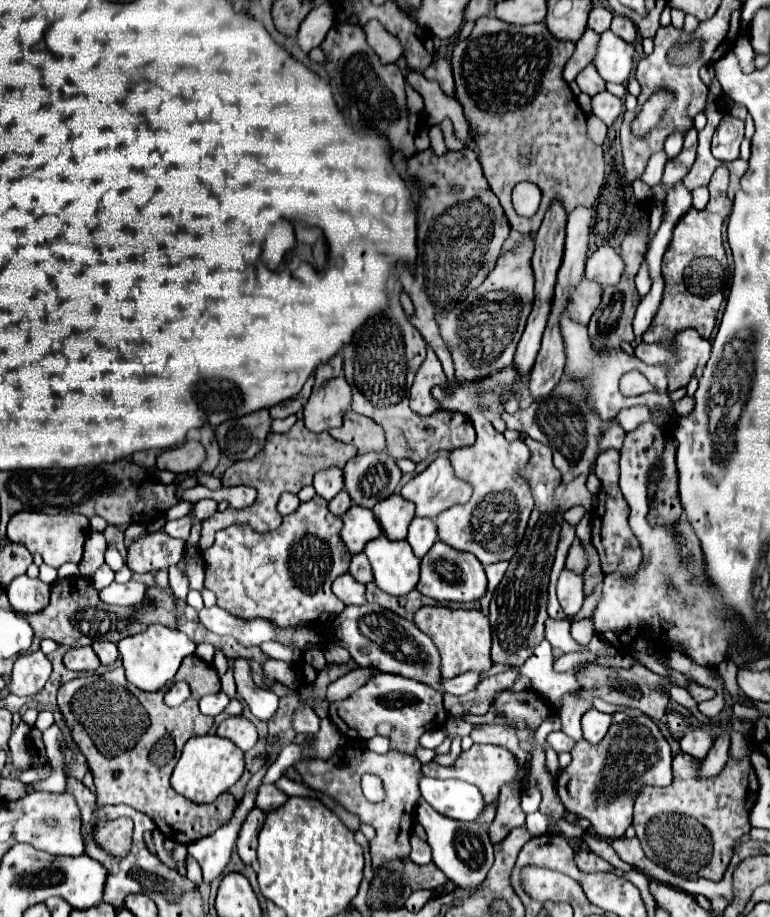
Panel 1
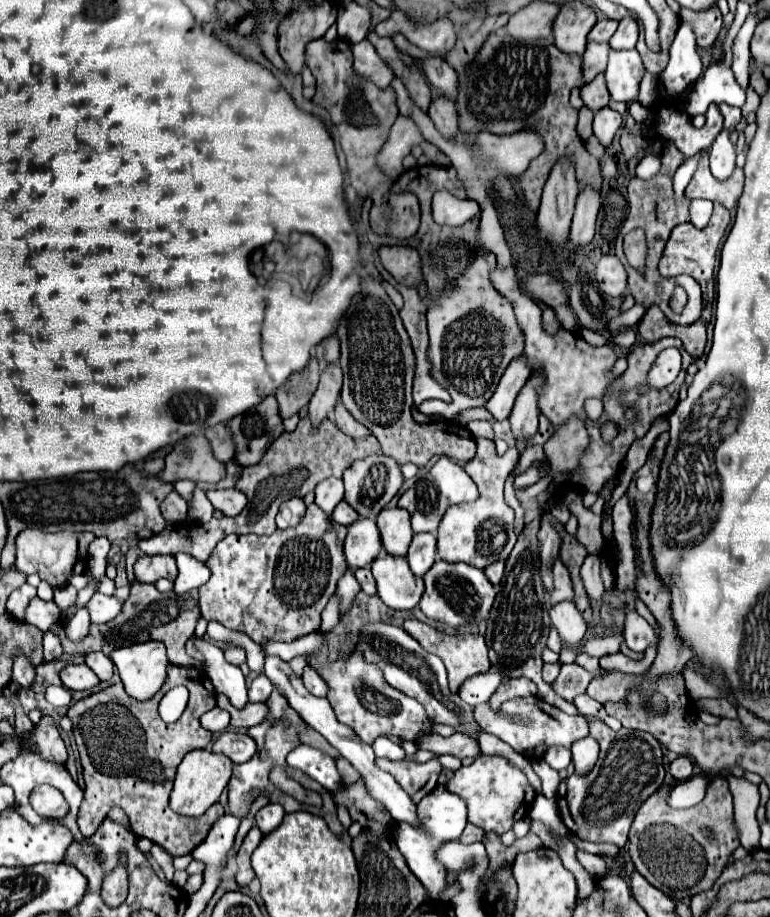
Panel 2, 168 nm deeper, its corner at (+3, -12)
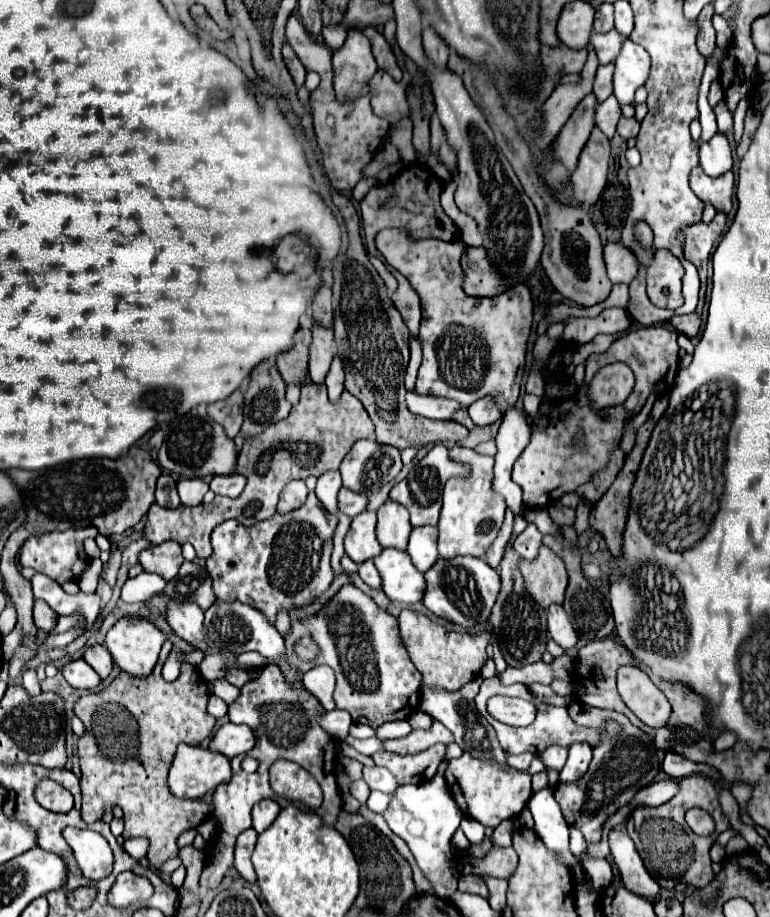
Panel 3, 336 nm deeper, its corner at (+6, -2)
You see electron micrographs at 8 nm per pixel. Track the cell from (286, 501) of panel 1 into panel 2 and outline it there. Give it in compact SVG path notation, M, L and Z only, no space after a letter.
M293 497L289 501L285 501L277 513L277 527L279 529L287 529L291 525L297 525L301 521L301 517L305 515L305 503L301 497Z

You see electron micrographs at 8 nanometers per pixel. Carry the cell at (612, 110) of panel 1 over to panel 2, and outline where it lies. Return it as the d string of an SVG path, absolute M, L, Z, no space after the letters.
M603 107L595 113L593 135L607 147L621 125L623 125L623 117L617 111L613 111L611 107Z

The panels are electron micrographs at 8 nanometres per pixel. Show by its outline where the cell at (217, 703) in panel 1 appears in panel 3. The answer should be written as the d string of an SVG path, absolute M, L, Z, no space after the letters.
M210 695L210 699L208 699L208 713L214 715L216 719L220 719L220 717L226 715L226 711L228 711L228 705L220 697Z

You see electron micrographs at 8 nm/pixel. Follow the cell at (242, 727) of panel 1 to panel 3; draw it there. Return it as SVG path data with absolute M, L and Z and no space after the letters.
M224 723L210 741L210 751L222 753L226 757L236 757L248 753L254 747L254 733L248 725Z

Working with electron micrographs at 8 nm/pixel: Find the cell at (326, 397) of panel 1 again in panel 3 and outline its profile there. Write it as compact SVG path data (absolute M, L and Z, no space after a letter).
M320 323L312 325L312 343L310 343L310 381L324 383L324 377L332 363L332 337L334 333Z

